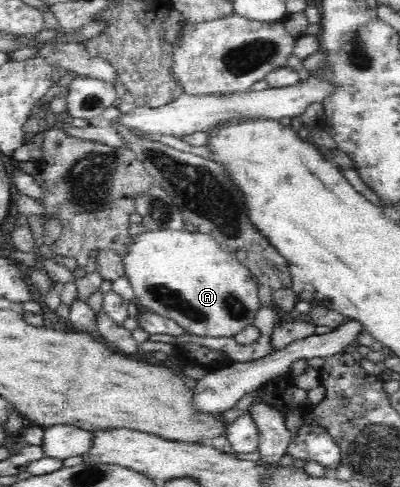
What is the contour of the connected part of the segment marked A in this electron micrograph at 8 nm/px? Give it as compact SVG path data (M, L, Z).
M165 227L156 228L154 231L144 231L144 233L140 233L140 235L134 235L134 237L132 237L132 243L125 245L125 254L121 256L121 262L123 265L123 275L128 279L130 287L134 289L135 303L137 306L144 309L144 311L147 310L148 312L154 312L164 318L176 321L191 335L234 338L236 334L240 333L247 326L254 325L256 311L258 311L258 306L262 305L260 302L260 296L258 296L258 284L256 284L256 279L254 279L250 270L247 267L244 267L244 265L242 265L229 251L226 251L207 233L192 232L184 229L173 230Z

